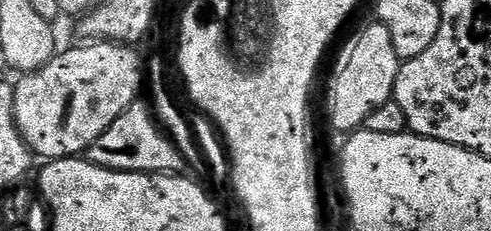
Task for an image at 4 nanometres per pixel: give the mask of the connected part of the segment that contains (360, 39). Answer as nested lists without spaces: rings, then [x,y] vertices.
[[[380,23],[373,24],[364,26],[355,37],[350,37],[343,43],[342,50],[334,61],[334,70],[330,73],[330,82],[326,85],[326,113],[330,116],[331,127],[339,129],[342,135],[361,130],[365,126],[368,115],[372,115],[376,107],[388,103],[394,96],[394,84],[400,64],[396,47],[392,47],[392,35],[388,35],[388,27]]]

